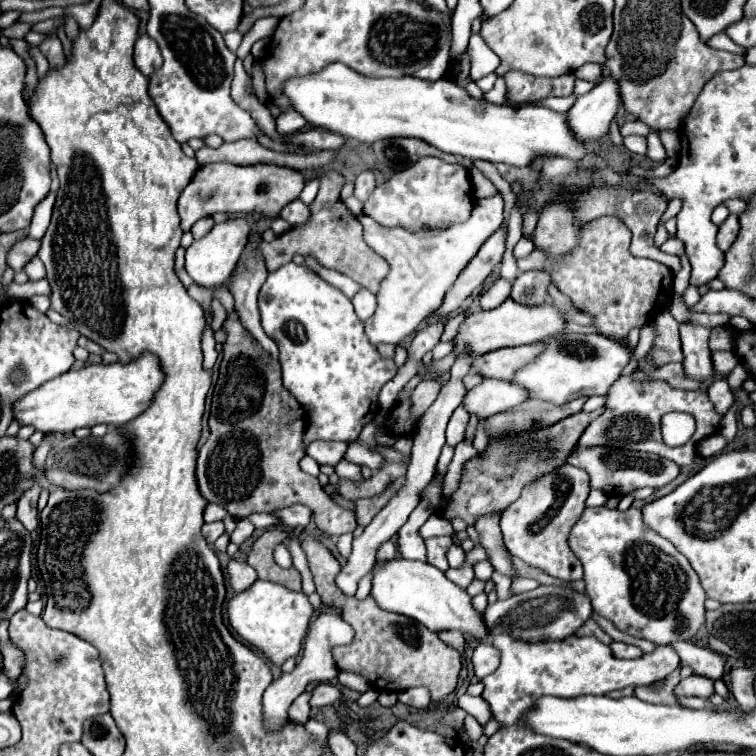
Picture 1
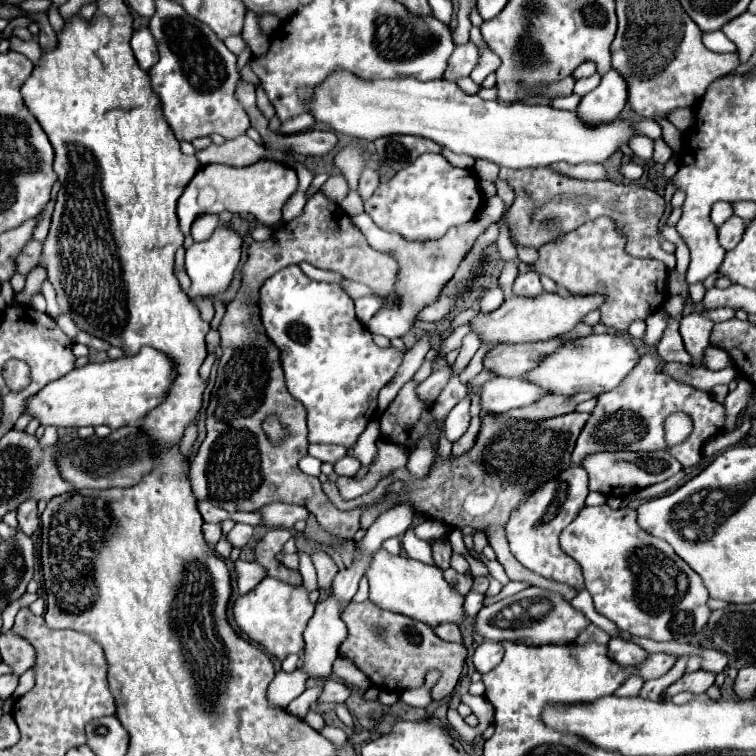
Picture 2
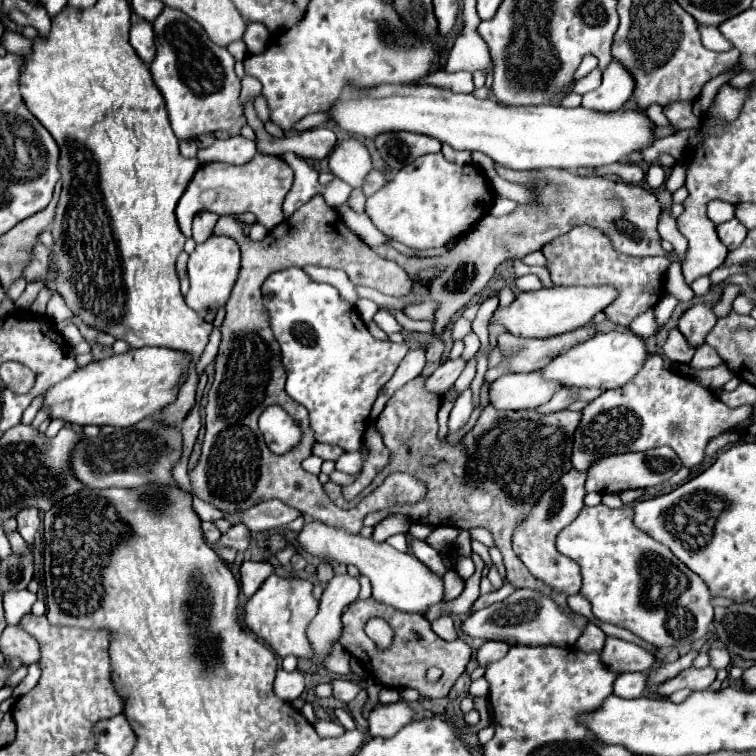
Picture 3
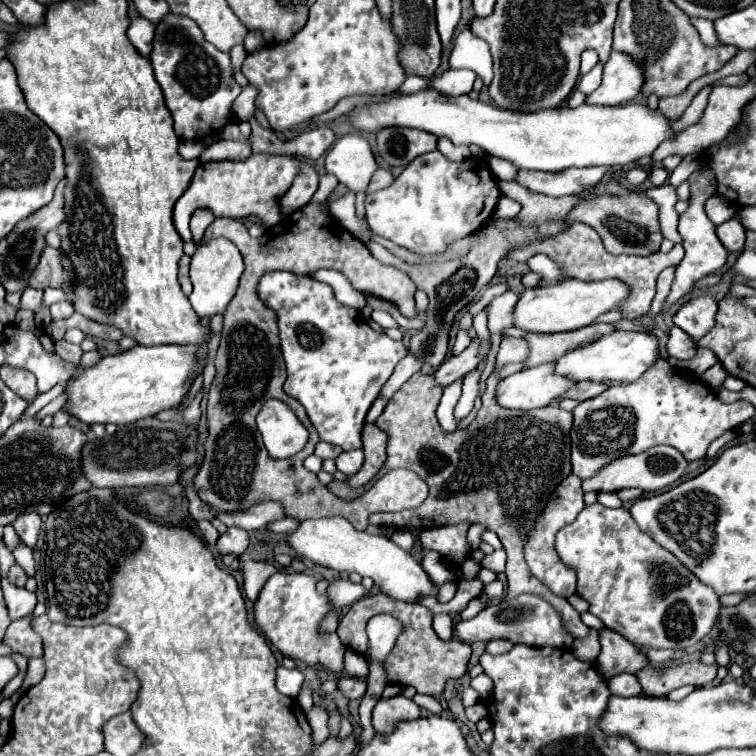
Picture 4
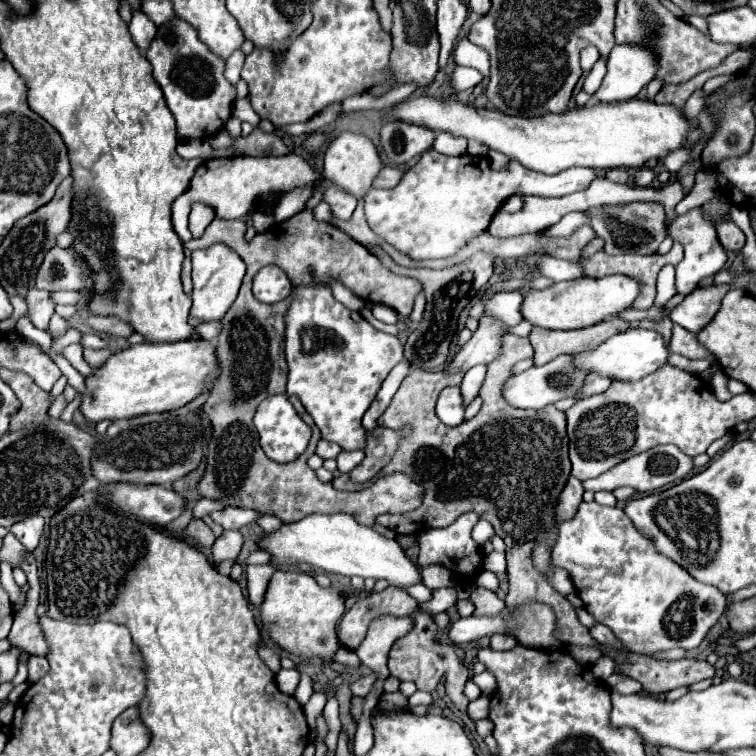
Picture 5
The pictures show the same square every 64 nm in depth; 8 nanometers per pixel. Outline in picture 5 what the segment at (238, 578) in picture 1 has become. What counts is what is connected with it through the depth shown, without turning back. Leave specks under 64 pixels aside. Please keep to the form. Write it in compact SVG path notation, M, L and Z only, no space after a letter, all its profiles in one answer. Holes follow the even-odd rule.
M272 564L264 566L246 566L246 578L248 578L248 598L254 606L260 606L264 600L264 592L268 588L268 582L274 574Z

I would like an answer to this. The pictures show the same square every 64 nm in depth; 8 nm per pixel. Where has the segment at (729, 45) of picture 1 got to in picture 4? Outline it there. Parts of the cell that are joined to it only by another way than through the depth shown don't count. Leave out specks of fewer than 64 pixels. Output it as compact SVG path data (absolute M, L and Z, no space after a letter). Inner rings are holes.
M692 18L692 26L696 26L698 34L702 36L704 44L720 44L716 34L714 34L714 26L710 20L704 20L704 18Z

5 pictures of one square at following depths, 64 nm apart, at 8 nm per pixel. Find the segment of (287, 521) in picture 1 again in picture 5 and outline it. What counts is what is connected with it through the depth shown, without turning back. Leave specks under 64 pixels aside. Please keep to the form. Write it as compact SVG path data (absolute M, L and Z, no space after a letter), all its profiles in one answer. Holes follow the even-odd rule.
M226 508L222 512L212 512L210 518L220 524L224 530L238 530L250 522L256 522L260 514L256 510L246 510L246 508Z

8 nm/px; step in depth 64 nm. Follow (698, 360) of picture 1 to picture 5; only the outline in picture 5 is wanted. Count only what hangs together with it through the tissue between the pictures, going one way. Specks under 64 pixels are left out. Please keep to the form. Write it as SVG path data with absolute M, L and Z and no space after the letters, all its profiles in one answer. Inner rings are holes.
M710 284L692 290L672 312L670 320L690 332L700 332L718 312L722 298L730 290L730 284Z

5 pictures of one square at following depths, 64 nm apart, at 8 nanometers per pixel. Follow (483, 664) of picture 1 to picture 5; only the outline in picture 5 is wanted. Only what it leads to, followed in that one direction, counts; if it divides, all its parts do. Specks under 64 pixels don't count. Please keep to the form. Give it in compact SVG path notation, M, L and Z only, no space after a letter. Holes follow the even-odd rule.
M494 634L490 638L492 650L512 650L516 644L518 644L518 640L512 634Z

